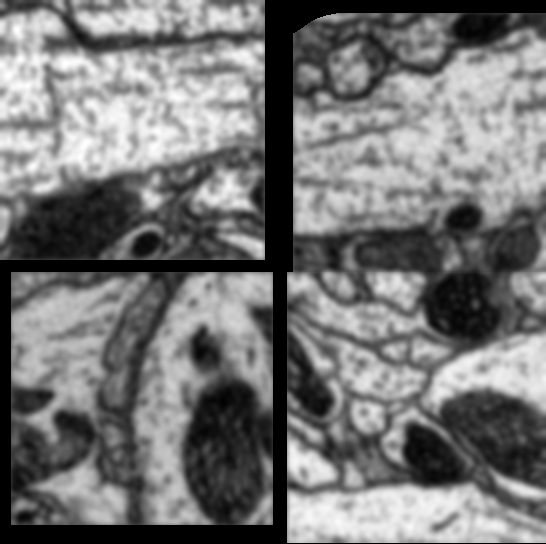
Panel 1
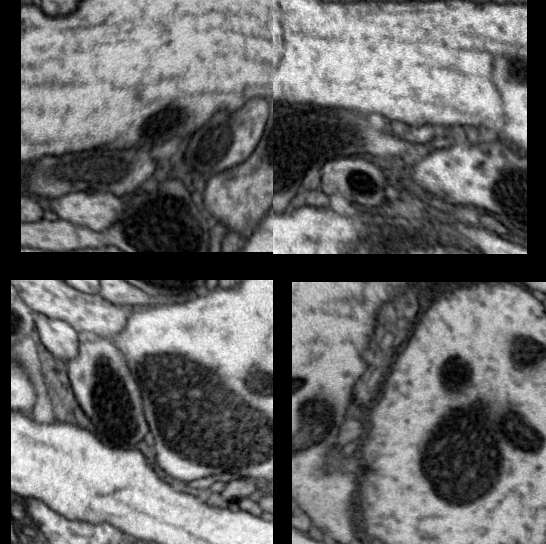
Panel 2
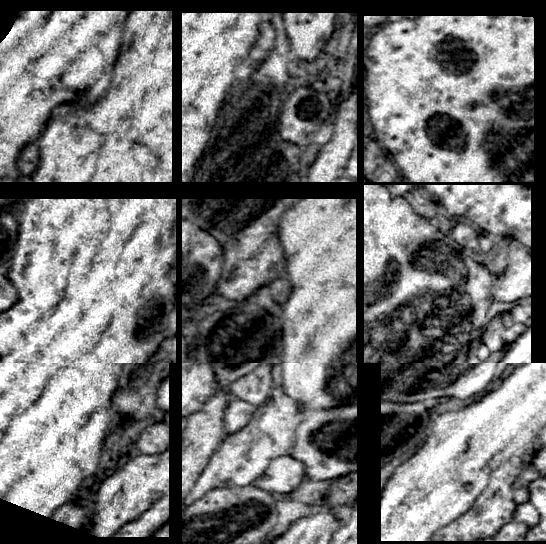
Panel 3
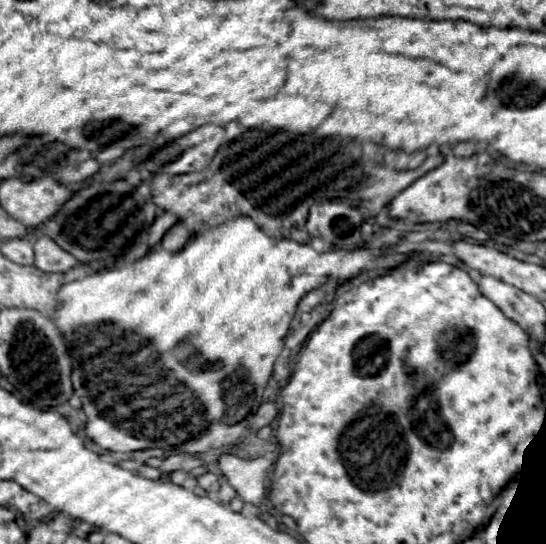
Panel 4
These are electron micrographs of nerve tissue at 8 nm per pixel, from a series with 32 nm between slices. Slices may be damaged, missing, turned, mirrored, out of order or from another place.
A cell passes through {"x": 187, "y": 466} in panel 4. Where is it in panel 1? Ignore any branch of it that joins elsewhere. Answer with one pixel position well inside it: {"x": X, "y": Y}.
{"x": 21, "y": 507}

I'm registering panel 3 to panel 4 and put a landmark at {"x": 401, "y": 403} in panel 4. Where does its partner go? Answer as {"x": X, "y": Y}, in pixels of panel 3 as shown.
{"x": 500, "y": 122}

